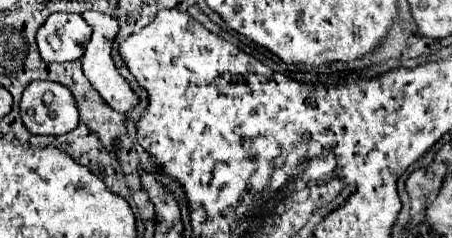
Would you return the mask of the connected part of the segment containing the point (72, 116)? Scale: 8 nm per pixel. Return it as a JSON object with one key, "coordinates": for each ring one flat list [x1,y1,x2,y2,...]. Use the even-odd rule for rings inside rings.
{"coordinates":[[34,81,24,89,20,101,20,117,32,135,64,135,76,129,80,123,72,93,54,81]]}

